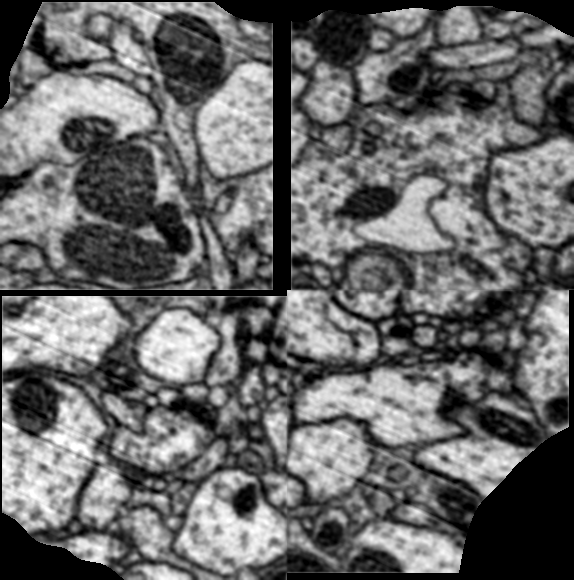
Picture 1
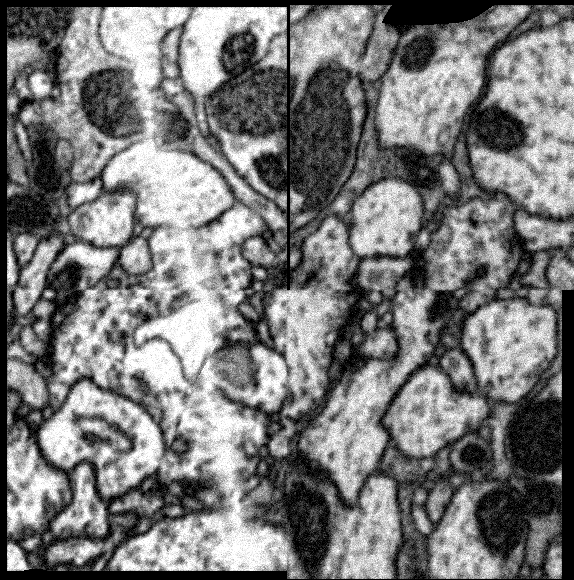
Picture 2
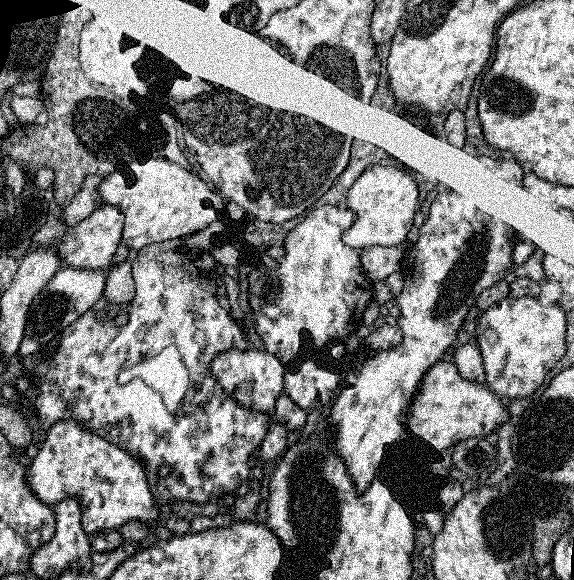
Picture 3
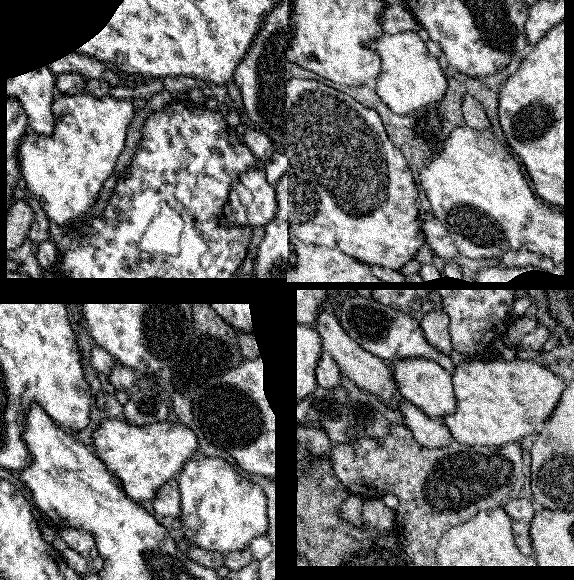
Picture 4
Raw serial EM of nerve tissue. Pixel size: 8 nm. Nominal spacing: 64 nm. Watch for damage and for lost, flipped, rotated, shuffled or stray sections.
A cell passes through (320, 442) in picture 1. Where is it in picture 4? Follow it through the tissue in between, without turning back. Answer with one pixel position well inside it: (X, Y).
(143, 458)

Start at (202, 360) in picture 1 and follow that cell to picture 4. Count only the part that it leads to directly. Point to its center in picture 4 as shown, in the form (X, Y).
(410, 77)

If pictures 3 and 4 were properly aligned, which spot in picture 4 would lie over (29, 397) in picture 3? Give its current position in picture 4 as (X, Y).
(36, 248)

